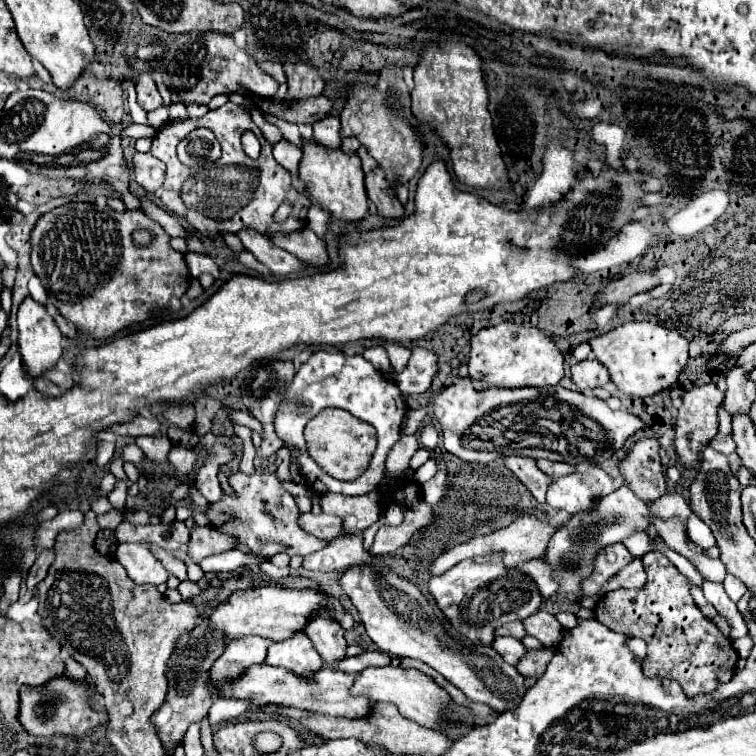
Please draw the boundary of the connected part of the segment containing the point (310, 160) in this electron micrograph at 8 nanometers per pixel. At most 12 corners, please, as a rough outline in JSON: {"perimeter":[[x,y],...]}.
{"perimeter":[[303,139],[299,179],[337,219],[363,219],[361,159]]}

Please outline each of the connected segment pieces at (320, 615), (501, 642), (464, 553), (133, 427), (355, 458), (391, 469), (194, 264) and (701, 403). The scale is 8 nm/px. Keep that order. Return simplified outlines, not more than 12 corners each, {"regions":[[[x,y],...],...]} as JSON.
{"regions":[[[329,609],[305,631],[325,661],[345,657],[345,631]],[[495,637],[491,647],[511,665],[525,653],[515,637]],[[533,515],[461,543],[429,565],[437,577],[463,559],[499,555],[505,567],[543,557],[557,527]],[[137,415],[131,423],[111,427],[119,435],[157,435],[161,423]],[[343,409],[305,427],[311,457],[337,479],[363,475],[375,429]],[[419,435],[399,437],[387,455],[387,475],[397,477],[409,469],[419,449]],[[205,253],[185,255],[193,277],[201,273],[211,273],[217,277],[219,267]],[[715,383],[683,395],[675,449],[685,467],[717,435],[723,391]]]}

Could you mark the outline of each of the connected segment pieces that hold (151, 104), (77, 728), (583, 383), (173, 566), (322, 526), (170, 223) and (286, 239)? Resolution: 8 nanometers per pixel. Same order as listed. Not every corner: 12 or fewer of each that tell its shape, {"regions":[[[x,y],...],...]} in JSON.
{"regions":[[[149,73],[135,85],[137,101],[145,111],[163,105],[161,93]],[[67,675],[21,687],[33,737],[91,735],[107,723],[95,683]],[[585,359],[571,367],[579,389],[595,389],[609,381],[599,361]],[[154,543],[148,544],[169,574],[188,579],[186,565]],[[301,513],[303,531],[329,541],[345,535],[335,515]],[[141,197],[145,215],[163,225],[171,237],[185,237],[185,227],[175,215]],[[309,229],[271,241],[311,265],[325,265],[325,243]]]}

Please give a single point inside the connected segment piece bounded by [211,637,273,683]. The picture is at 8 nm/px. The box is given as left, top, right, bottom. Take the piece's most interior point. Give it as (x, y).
(240, 653)

